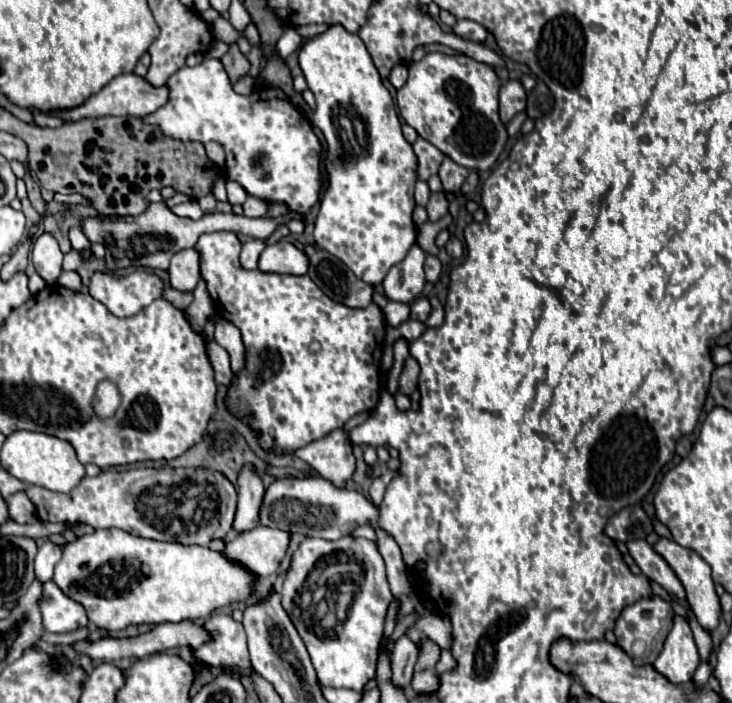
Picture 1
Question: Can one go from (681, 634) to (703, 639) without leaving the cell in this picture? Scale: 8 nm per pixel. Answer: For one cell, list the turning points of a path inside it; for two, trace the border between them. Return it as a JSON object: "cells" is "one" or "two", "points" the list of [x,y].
{"cells":"two","points":[[688,621],[691,630],[693,631],[693,636],[700,657],[702,658],[702,661]]}

